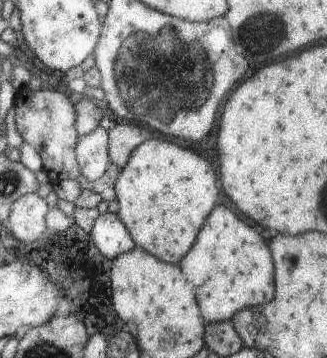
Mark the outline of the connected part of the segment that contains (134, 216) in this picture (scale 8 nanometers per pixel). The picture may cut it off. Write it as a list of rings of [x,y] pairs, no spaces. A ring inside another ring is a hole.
[[[151,138],[133,150],[129,162],[123,166],[116,179],[115,193],[115,199],[119,204],[118,218],[128,229],[136,248],[140,247],[157,259],[174,264],[178,264],[186,256],[186,252],[194,244],[206,217],[216,206],[220,196],[216,172],[204,158],[200,158],[196,152],[188,148],[180,148],[160,138]]]

